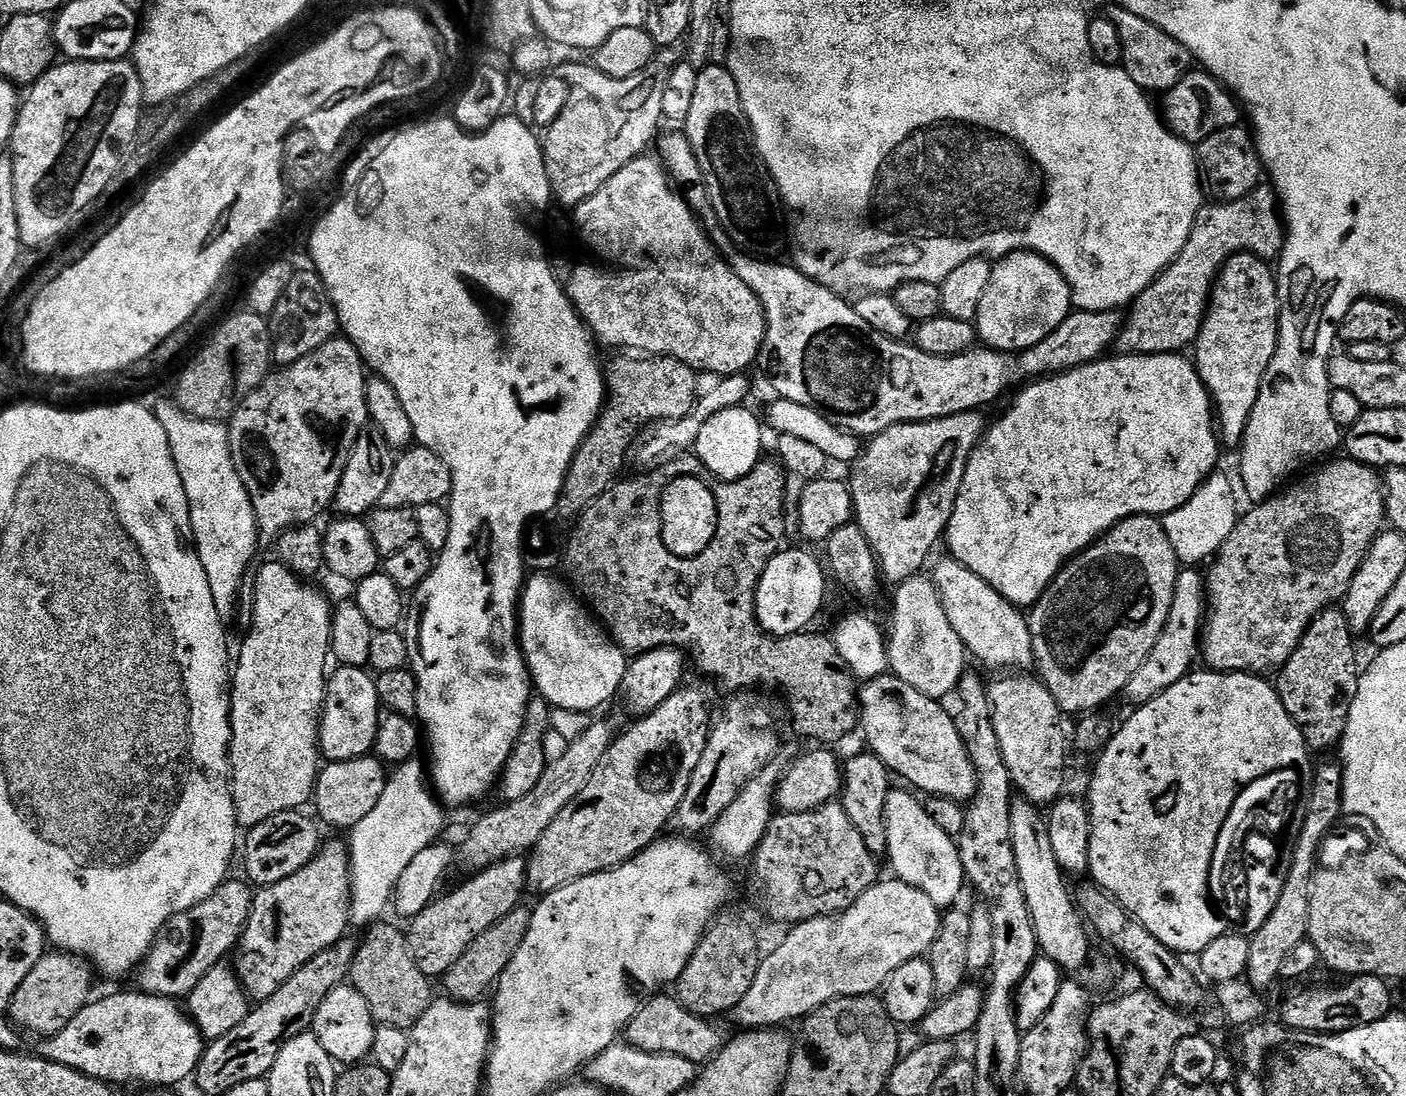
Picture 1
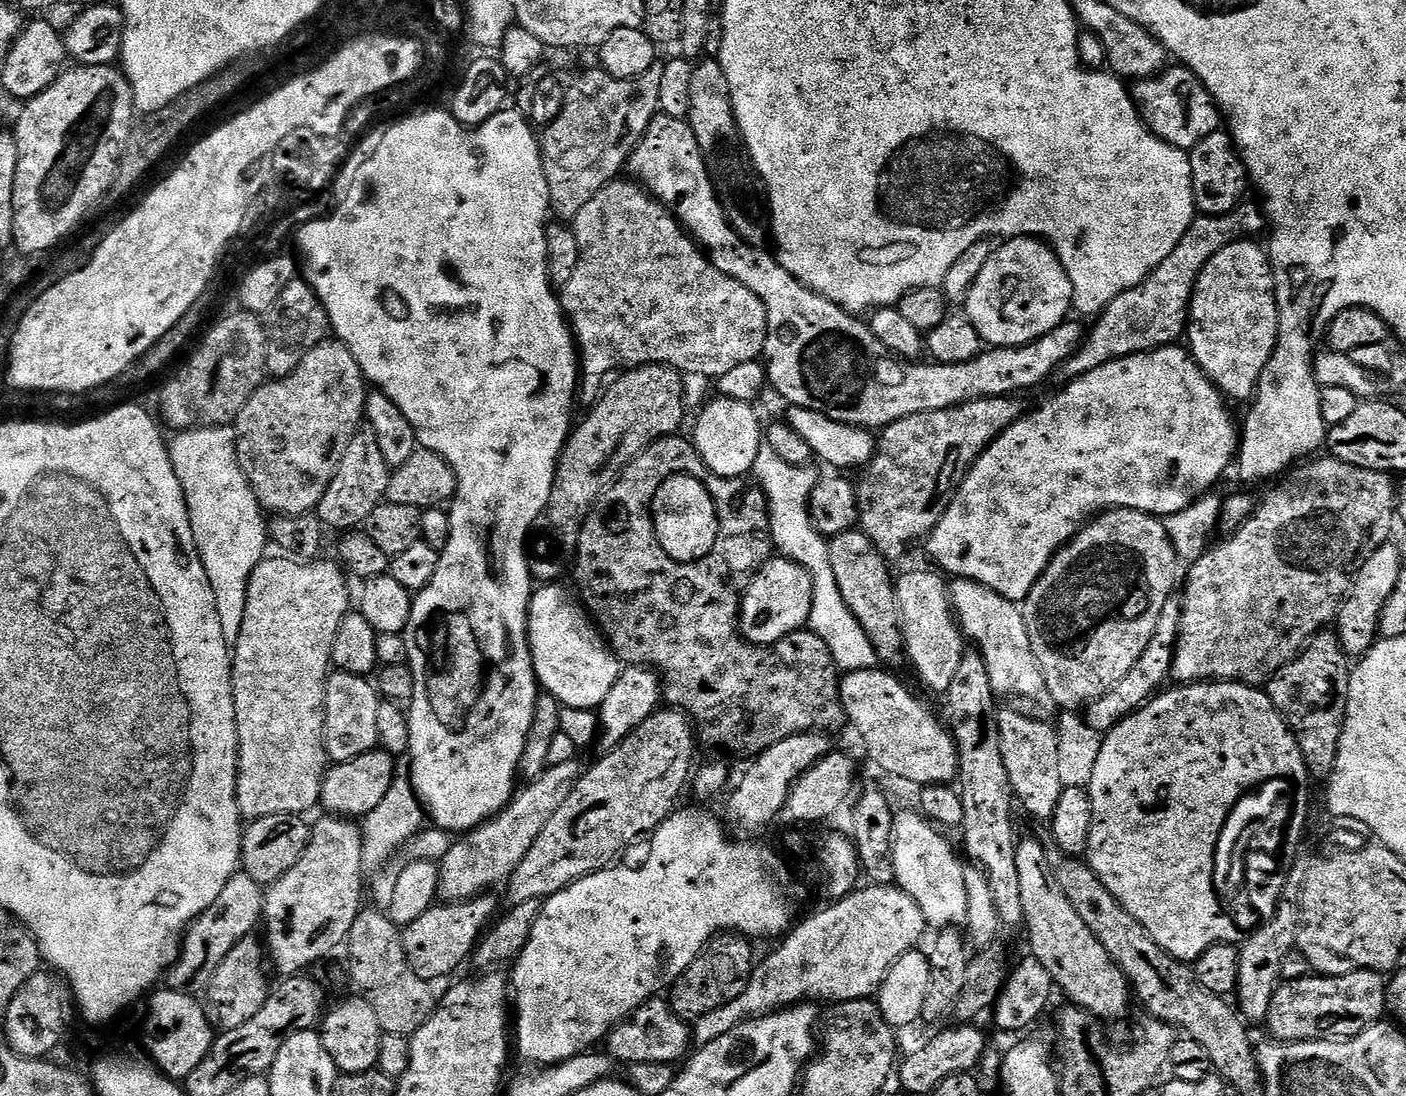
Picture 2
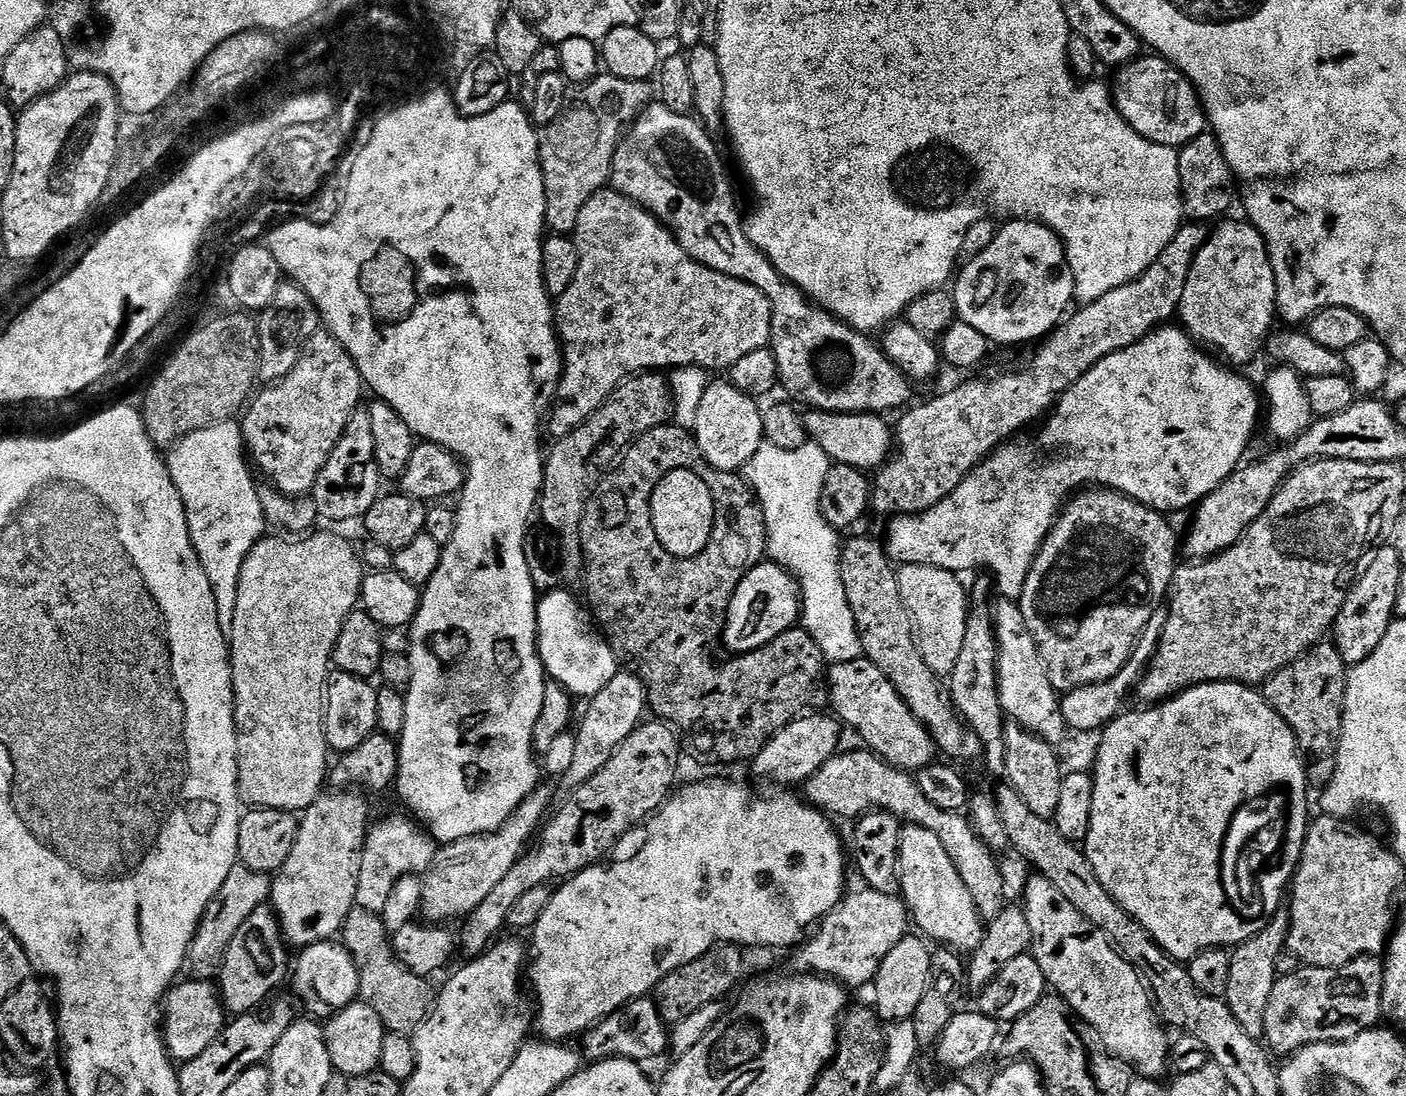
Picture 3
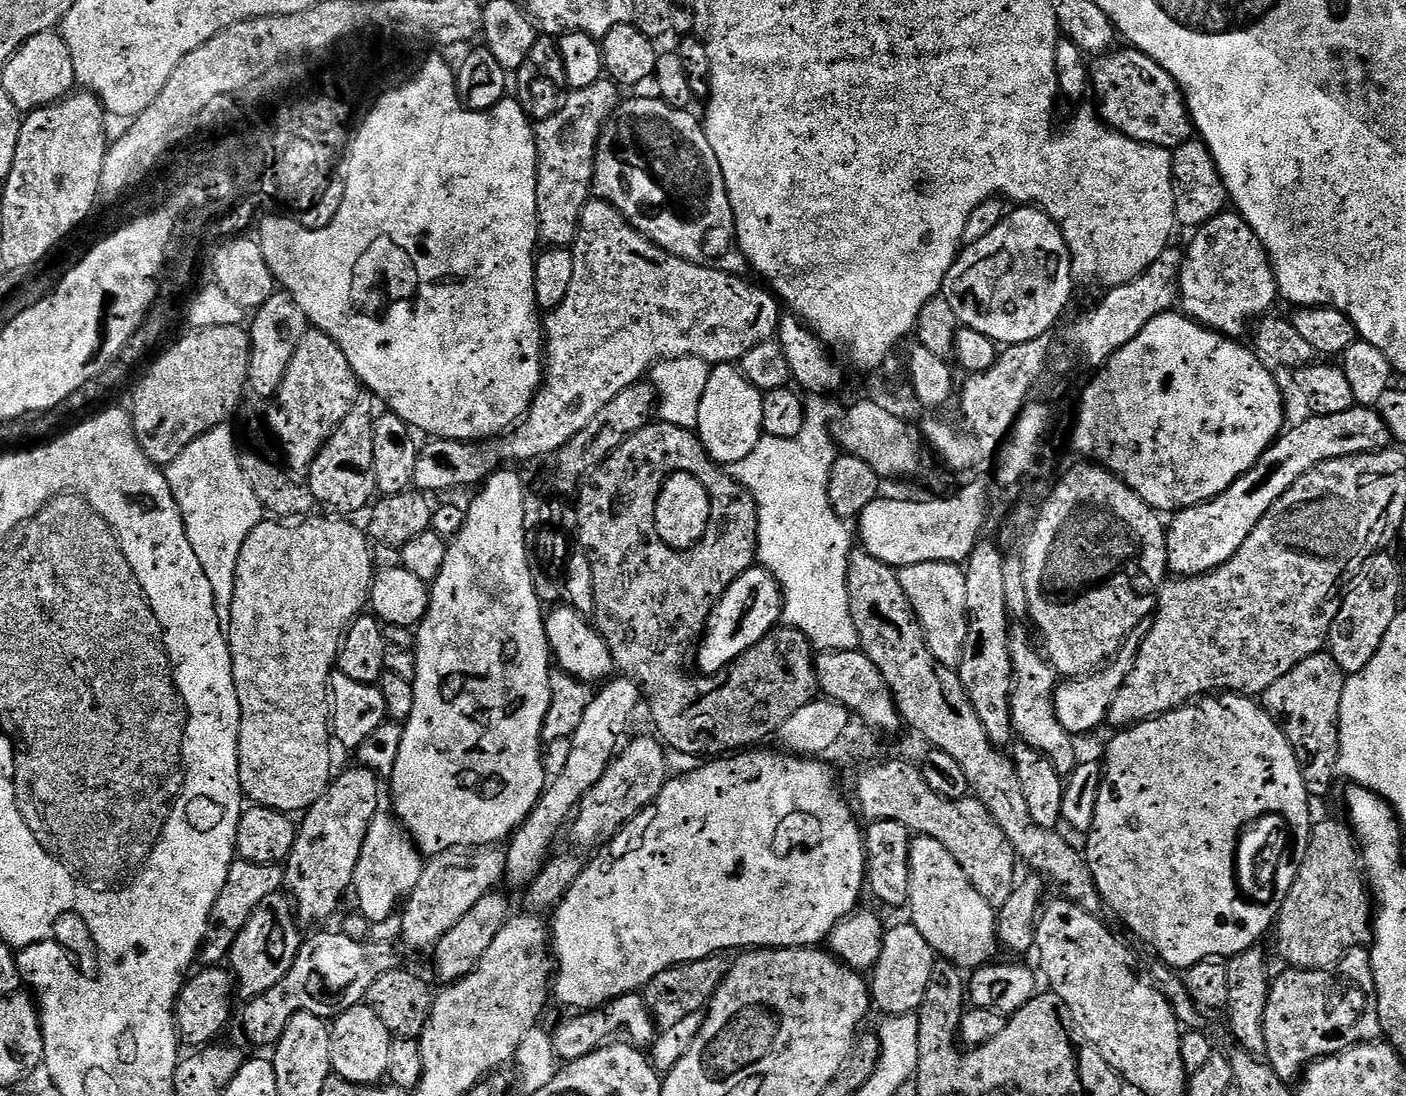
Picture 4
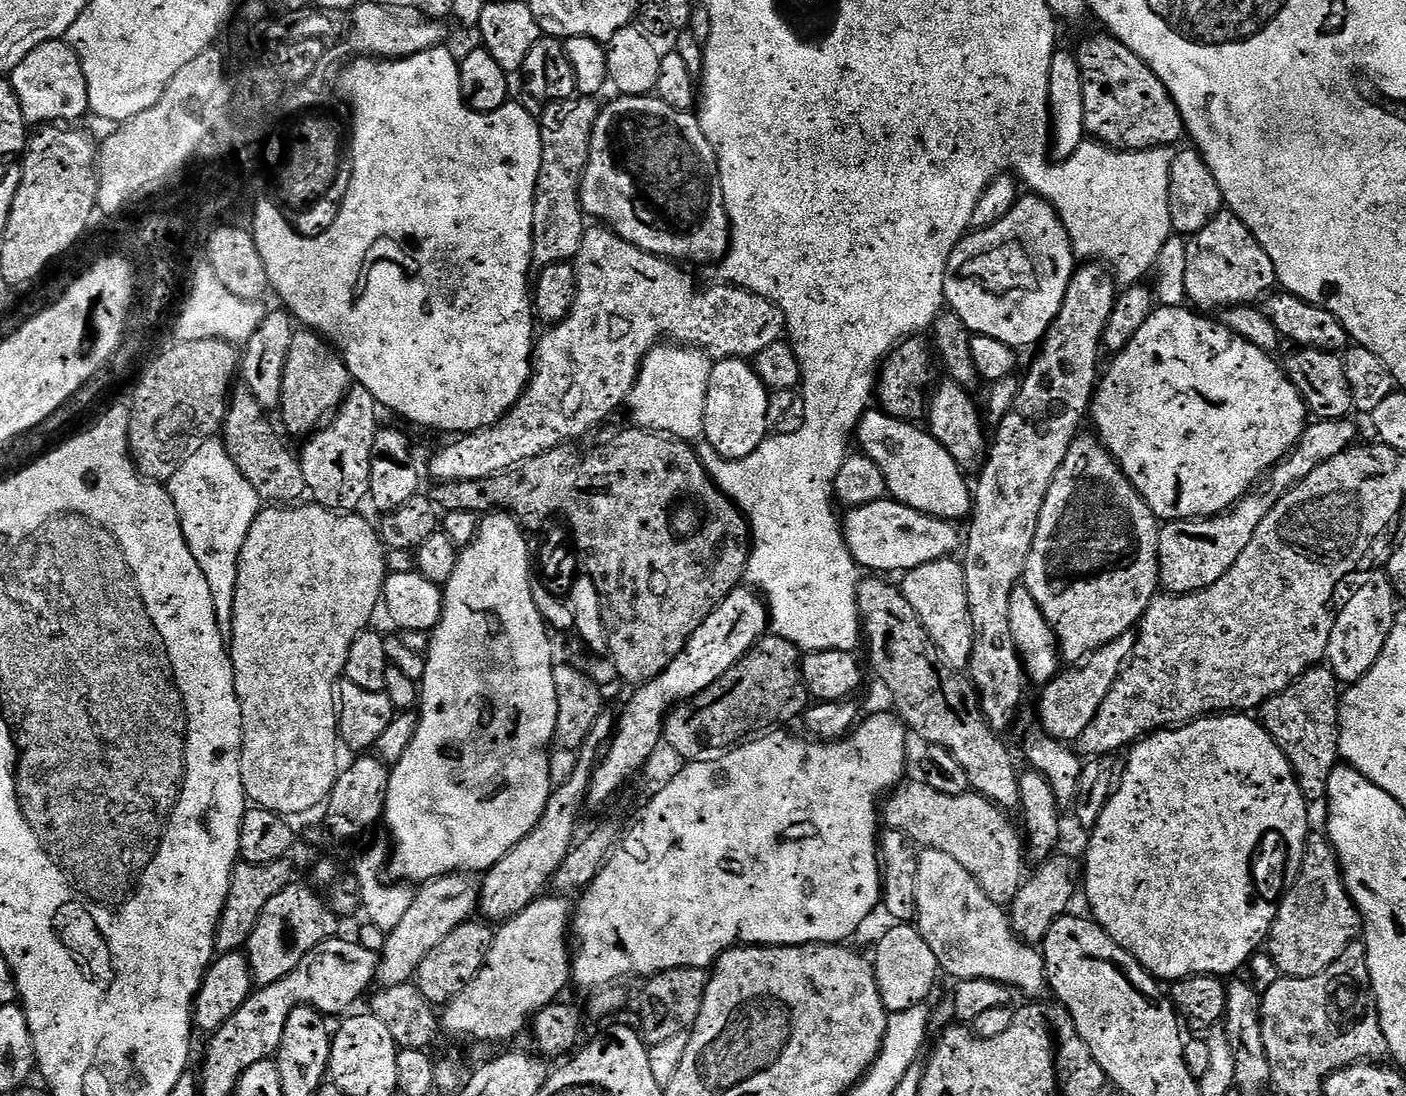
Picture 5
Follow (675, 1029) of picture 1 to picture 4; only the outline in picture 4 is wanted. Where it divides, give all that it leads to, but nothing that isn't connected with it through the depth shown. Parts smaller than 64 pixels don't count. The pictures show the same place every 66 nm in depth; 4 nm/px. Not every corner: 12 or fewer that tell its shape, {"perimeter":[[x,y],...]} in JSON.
{"perimeter":[[643,995],[568,1014],[551,1029],[561,1061],[623,1037],[651,1049],[658,1029]]}

